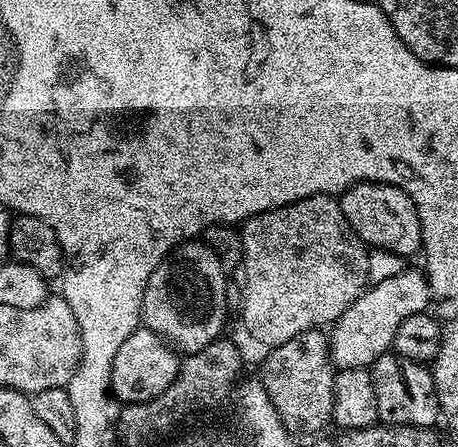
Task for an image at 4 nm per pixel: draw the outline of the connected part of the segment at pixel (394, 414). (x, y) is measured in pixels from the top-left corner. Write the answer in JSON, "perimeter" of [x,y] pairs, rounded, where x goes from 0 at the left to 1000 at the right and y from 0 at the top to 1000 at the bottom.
{"perimeter":[[[852,787],[828,796],[828,805],[819,805],[810,821],[810,834],[814,841],[814,857],[819,859],[819,904],[823,906],[823,933],[843,953],[915,953],[921,957],[937,957],[948,951],[945,942],[956,942],[959,935],[959,911],[954,904],[954,870],[945,857],[945,839],[941,834],[939,821],[934,817],[921,814],[917,810],[900,810],[889,805],[880,796],[871,796],[862,787]]]}

